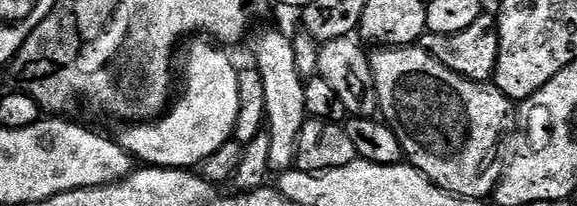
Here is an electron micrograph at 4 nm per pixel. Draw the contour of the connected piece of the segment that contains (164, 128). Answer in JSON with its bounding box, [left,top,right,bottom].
[117,41,240,169]

